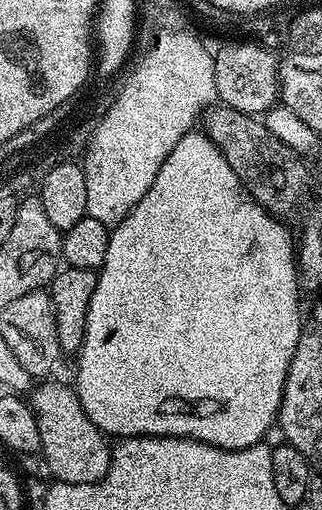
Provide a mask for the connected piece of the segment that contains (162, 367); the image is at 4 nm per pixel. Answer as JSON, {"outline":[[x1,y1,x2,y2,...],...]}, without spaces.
{"outline":[[190,136,182,137,177,147,169,151,169,159,161,163,153,187,145,191,141,203,129,211,126,219,110,230,109,251,105,251,105,263,97,271,97,287,89,301,87,333,77,354,79,366,75,369,73,388,81,399,81,407,85,407,85,415,89,415,108,438,192,437,194,441,203,441,218,449,244,449,260,444,276,424,289,363,299,342,301,277,297,272,297,245,293,237,291,241,291,233,287,230,290,228,252,199,237,175,233,175,233,167,225,163,221,151,214,147,195,149,191,140]]}

